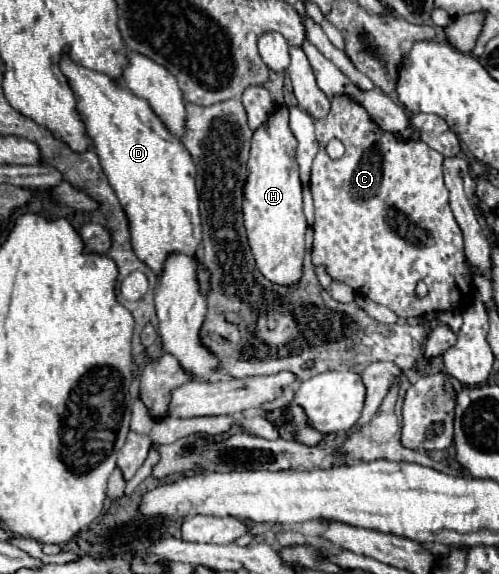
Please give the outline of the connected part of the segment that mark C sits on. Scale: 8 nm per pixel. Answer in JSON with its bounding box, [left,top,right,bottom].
[310,96,474,318]

